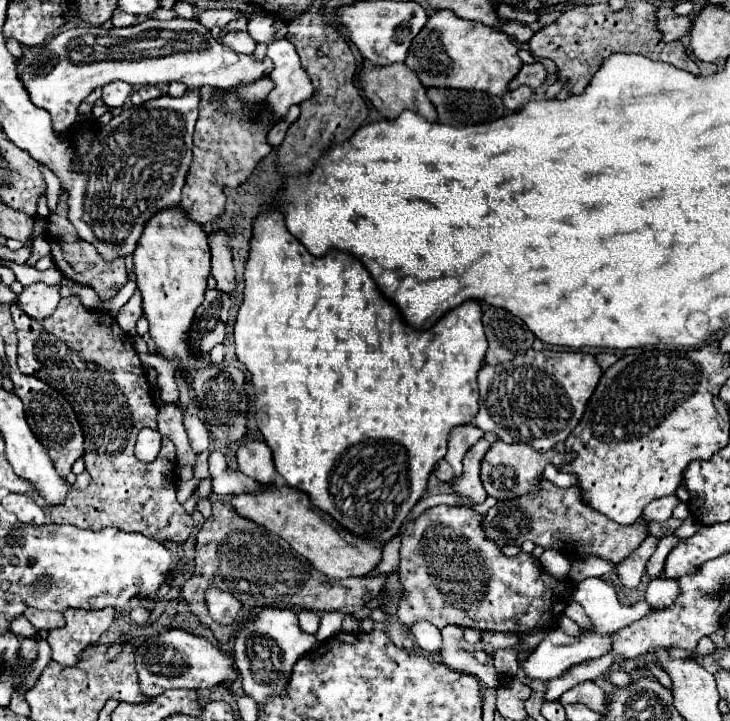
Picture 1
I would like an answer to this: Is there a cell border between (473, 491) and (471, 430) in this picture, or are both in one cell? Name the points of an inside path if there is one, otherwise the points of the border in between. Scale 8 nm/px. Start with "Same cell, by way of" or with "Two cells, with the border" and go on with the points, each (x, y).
Two cells, with the border (455, 478), (460, 478), (462, 474), (463, 458), (468, 449), (476, 441), (484, 438)

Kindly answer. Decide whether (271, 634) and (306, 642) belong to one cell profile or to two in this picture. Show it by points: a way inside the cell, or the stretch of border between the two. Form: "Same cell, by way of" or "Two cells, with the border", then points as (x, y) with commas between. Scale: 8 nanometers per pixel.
Same cell, by way of (288, 637)

